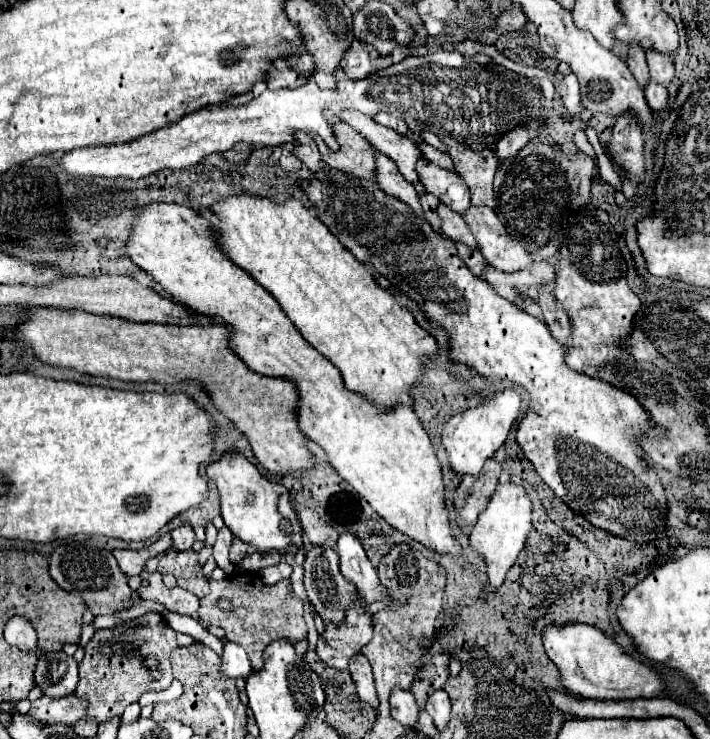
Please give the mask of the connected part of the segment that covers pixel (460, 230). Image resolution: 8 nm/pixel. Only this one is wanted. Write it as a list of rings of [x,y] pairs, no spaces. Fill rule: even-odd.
[[[439,204],[437,214],[441,218],[441,232],[443,232],[443,236],[447,236],[447,238],[451,238],[455,242],[465,242],[465,244],[477,248],[477,242],[473,242],[473,234],[469,234],[469,228],[465,226],[465,220],[461,218],[461,214],[453,212],[445,204]]]

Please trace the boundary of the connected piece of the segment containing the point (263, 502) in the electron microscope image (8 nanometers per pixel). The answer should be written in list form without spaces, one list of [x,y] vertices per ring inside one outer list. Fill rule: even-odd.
[[[227,452],[207,466],[207,476],[215,482],[221,500],[221,516],[225,526],[249,546],[257,550],[277,550],[285,554],[291,538],[303,538],[299,518],[291,506],[291,496],[279,482],[271,482],[239,452]]]

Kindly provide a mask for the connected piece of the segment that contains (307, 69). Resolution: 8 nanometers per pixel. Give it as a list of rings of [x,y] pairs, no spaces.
[[[303,50],[297,58],[293,58],[293,60],[291,60],[291,66],[295,68],[295,72],[298,75],[303,73],[313,73],[315,71],[314,62],[307,50]]]

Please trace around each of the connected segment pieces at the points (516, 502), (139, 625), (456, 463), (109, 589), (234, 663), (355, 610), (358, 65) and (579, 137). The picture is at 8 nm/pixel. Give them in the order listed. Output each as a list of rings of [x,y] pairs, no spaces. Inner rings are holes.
[[[511,480],[507,484],[499,484],[489,506],[479,514],[477,524],[469,530],[469,544],[483,558],[487,570],[487,590],[485,594],[481,594],[481,600],[487,598],[489,590],[495,592],[503,584],[507,570],[515,564],[517,554],[525,546],[529,530],[531,530],[531,500],[527,492],[523,492],[523,486]]]
[[[149,612],[137,620],[131,620],[131,622],[125,622],[125,624],[119,624],[111,630],[97,630],[95,636],[89,640],[89,644],[85,646],[85,658],[81,660],[79,664],[79,686],[77,686],[77,696],[81,698],[89,698],[89,710],[87,710],[87,718],[97,718],[99,722],[105,722],[113,716],[121,716],[123,710],[131,704],[131,702],[137,702],[139,696],[143,692],[161,692],[165,690],[171,682],[173,682],[173,676],[171,676],[171,652],[177,648],[177,638],[175,638],[175,630],[169,628],[169,624],[165,622],[165,618],[161,614],[155,614],[155,612]],[[147,656],[157,656],[159,662],[161,662],[161,678],[159,680],[151,680],[151,676],[147,674],[147,670],[143,668],[143,658]]]
[[[505,388],[505,390],[499,390],[493,396],[489,396],[487,404],[481,404],[473,410],[463,412],[463,414],[455,414],[445,424],[443,434],[441,434],[441,444],[447,452],[447,460],[449,460],[451,470],[459,476],[465,476],[465,474],[479,476],[485,460],[489,460],[503,446],[513,422],[521,414],[521,408],[523,408],[521,396],[515,390]]]
[[[83,540],[83,542],[63,542],[55,548],[55,552],[49,558],[51,562],[51,578],[67,592],[77,592],[85,600],[85,604],[91,608],[95,616],[99,614],[115,614],[119,610],[125,610],[127,604],[133,600],[139,600],[135,592],[127,584],[127,576],[117,566],[117,560],[113,558],[113,552],[105,548],[97,540]]]
[[[225,642],[225,652],[223,652],[223,664],[221,672],[229,678],[247,678],[251,672],[251,662],[247,658],[247,652],[243,650],[241,644],[235,642]]]
[[[355,592],[353,604],[345,610],[345,618],[335,624],[327,622],[317,642],[319,658],[337,670],[347,670],[349,658],[373,638],[373,616],[367,612],[367,604],[359,592]]]
[[[353,40],[341,58],[341,68],[353,80],[365,78],[367,74],[377,72],[389,64],[393,64],[391,56],[381,56],[373,46],[363,44],[359,40]]]
[[[578,130],[574,135],[574,141],[576,146],[585,154],[593,158],[594,163],[597,162],[593,147],[590,145],[588,138],[583,130]]]

